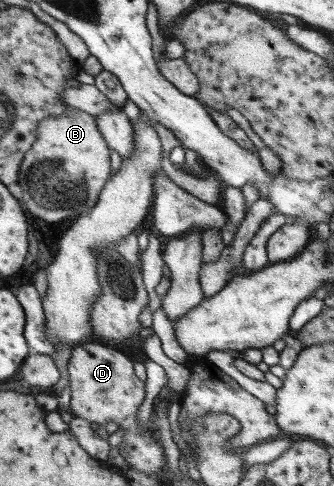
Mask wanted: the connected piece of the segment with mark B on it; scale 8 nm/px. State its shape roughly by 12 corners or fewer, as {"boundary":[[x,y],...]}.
{"boundary":[[67,106],[22,159],[23,203],[71,221],[111,171],[94,116]]}

